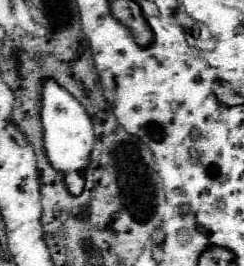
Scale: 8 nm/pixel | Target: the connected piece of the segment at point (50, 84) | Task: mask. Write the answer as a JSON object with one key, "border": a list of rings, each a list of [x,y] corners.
{"border":[[[54,79],[42,81],[42,109],[40,109],[42,125],[44,125],[44,149],[50,165],[64,175],[64,185],[72,195],[80,195],[86,183],[86,169],[90,165],[90,153],[94,145],[94,129],[86,109],[72,97],[62,85]]]}

